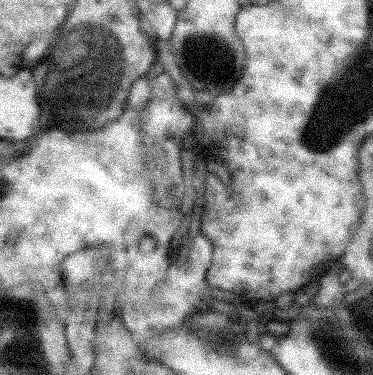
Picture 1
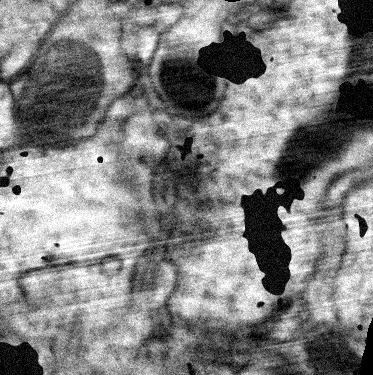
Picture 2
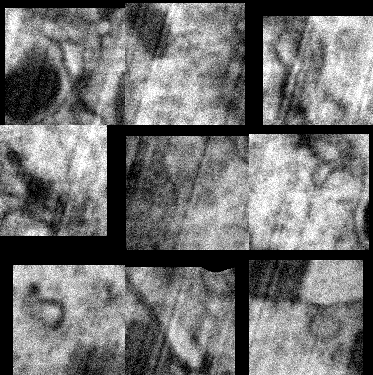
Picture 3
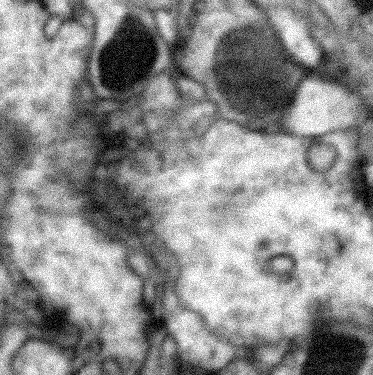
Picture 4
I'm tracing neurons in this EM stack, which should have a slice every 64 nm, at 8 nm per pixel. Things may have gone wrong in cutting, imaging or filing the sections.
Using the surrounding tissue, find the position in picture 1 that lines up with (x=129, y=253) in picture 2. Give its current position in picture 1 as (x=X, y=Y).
(x=164, y=230)

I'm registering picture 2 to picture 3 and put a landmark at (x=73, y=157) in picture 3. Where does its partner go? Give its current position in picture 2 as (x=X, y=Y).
(x=225, y=297)

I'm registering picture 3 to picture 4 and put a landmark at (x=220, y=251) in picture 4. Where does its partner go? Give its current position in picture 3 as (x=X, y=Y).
(x=364, y=44)

